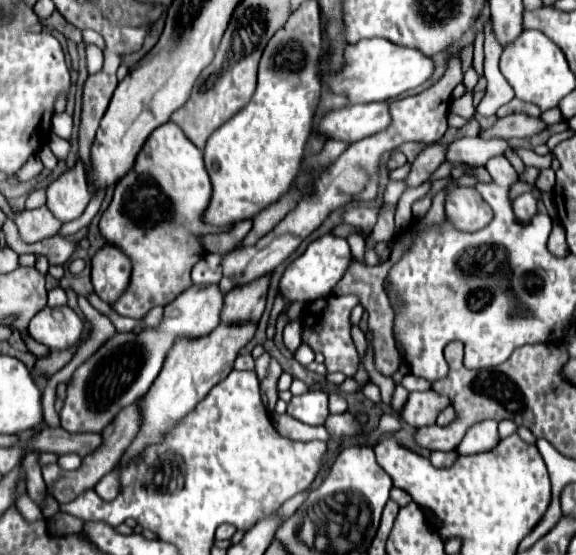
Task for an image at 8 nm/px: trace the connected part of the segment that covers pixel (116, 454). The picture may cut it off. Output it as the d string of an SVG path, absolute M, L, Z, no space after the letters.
M134 402L134 406L128 406L126 410L122 410L122 414L118 414L118 418L114 418L114 422L110 422L110 426L106 426L106 430L102 432L100 448L94 450L92 454L88 454L82 460L82 468L80 470L76 470L76 472L62 472L60 474L60 468L56 464L42 468L44 480L48 484L48 492L58 502L72 502L82 492L94 488L96 482L102 478L102 474L108 474L114 468L114 462L122 456L122 450L126 450L126 446L134 440L136 432L138 432L138 402Z

